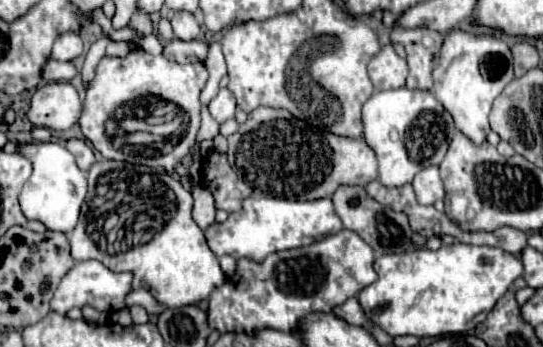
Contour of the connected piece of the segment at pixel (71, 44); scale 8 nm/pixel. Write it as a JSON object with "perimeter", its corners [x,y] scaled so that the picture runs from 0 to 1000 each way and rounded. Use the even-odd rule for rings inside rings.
{"perimeter":[[[116,95],[105,107],[98,147],[94,147],[94,170],[105,176],[134,176],[153,153],[153,118],[142,95]]]}

